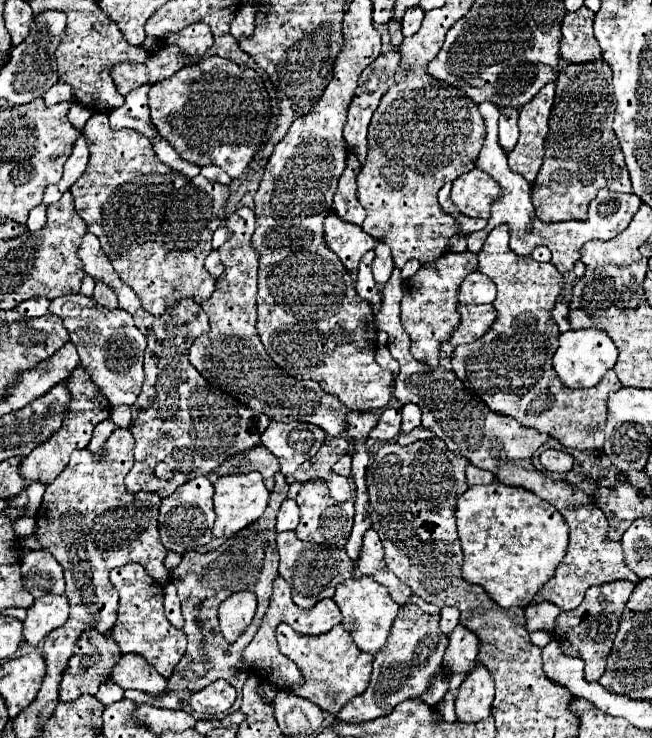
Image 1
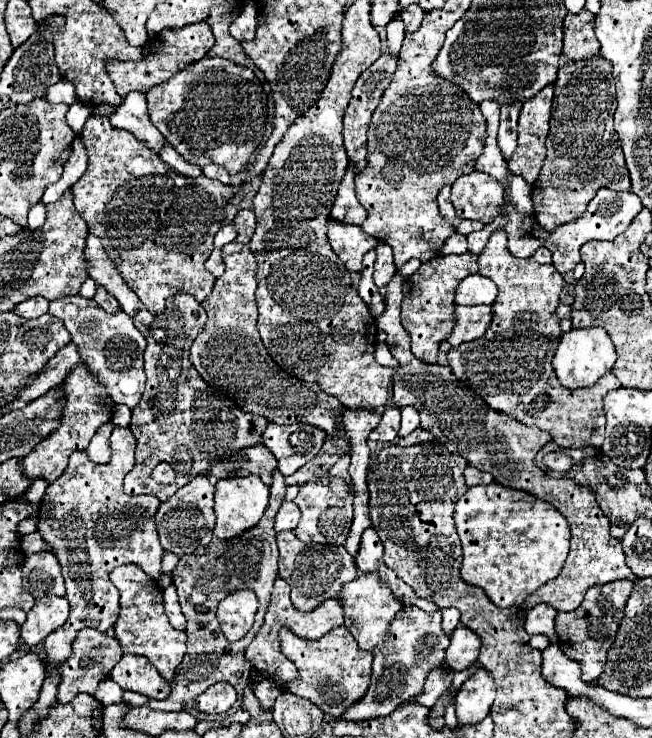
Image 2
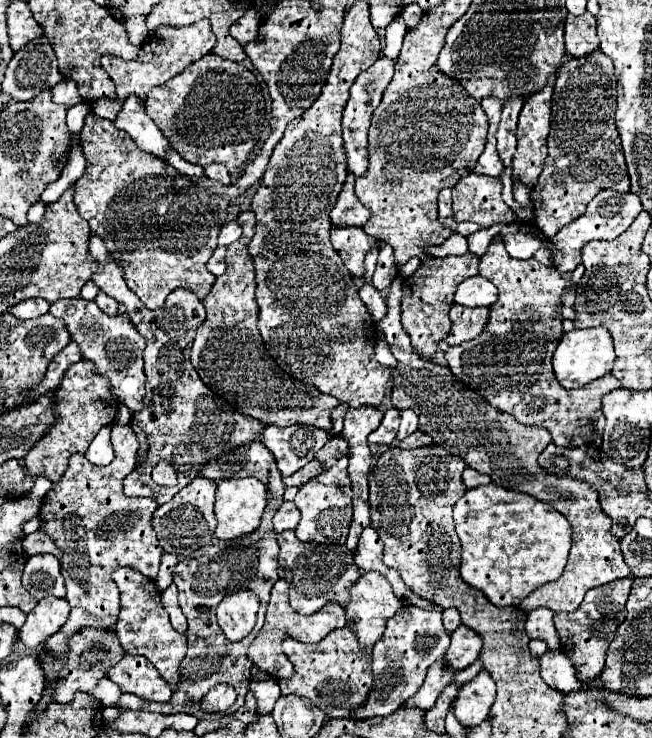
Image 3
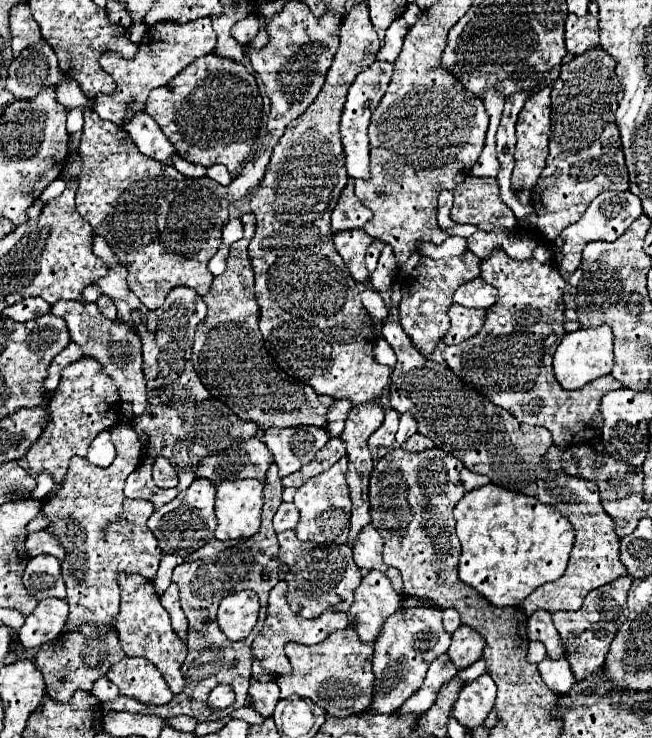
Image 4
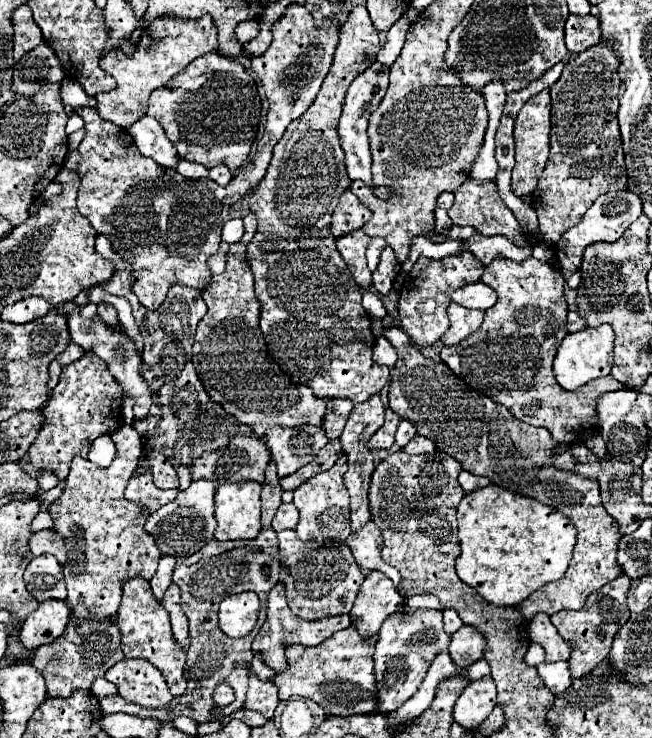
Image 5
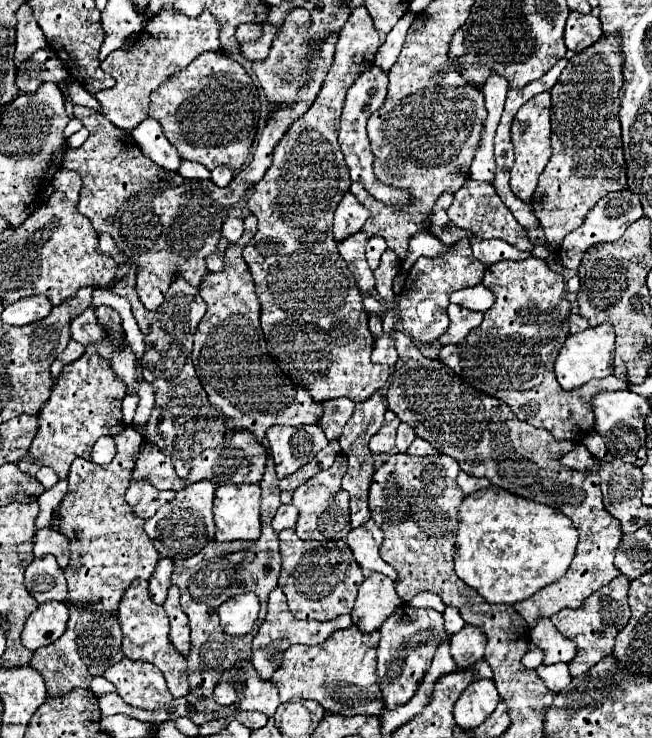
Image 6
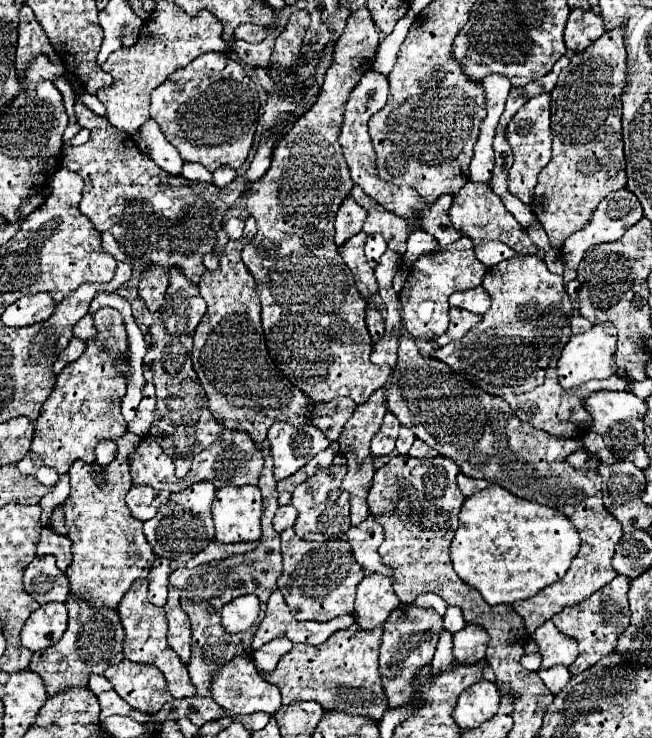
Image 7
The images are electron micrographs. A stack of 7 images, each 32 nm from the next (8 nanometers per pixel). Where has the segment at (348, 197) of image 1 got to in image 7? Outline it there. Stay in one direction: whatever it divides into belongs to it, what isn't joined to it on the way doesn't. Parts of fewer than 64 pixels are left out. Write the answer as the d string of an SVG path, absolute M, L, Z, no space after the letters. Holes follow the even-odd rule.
M348 196L348 198L342 202L342 206L338 208L336 222L334 222L334 226L336 226L336 236L334 236L336 246L342 248L348 238L356 236L356 234L362 230L364 220L366 220L366 210L364 210L362 206L354 204L352 196Z

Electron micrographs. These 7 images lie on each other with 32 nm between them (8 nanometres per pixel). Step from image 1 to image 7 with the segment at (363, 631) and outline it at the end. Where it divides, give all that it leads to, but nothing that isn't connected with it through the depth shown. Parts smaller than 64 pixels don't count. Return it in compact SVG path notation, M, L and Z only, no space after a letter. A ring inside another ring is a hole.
M370 574L364 576L356 590L356 604L354 604L354 622L366 630L384 624L390 612L400 604L392 590L392 580L384 574Z

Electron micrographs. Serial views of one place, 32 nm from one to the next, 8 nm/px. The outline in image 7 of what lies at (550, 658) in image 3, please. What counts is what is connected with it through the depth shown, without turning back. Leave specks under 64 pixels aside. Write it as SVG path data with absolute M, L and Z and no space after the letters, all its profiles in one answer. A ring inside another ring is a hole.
M556 666L556 668L550 668L550 670L540 670L538 676L542 678L542 682L546 684L546 688L552 692L552 694L558 694L570 680L570 672L566 666Z

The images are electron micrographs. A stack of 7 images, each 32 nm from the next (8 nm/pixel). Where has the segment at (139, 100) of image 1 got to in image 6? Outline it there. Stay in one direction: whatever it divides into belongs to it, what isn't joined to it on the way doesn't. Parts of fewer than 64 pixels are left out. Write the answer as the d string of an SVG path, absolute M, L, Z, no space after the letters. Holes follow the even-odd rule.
M146 118L130 134L136 140L136 144L140 146L140 150L142 150L144 156L148 156L150 160L154 160L164 170L178 172L182 158L178 156L176 148L166 140L166 136L164 136L164 132L162 132L162 128L160 128L160 124L156 120Z

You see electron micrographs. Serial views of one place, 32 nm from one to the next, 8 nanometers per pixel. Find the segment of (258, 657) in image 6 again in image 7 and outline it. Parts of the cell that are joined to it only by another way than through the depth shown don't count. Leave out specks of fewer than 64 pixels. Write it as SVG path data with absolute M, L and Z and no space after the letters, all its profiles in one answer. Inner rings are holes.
M276 638L270 644L264 644L260 650L256 650L252 654L252 658L254 658L254 664L256 664L258 670L274 670L276 664L278 664L278 660L288 650L292 650L292 642L284 640L284 638Z

